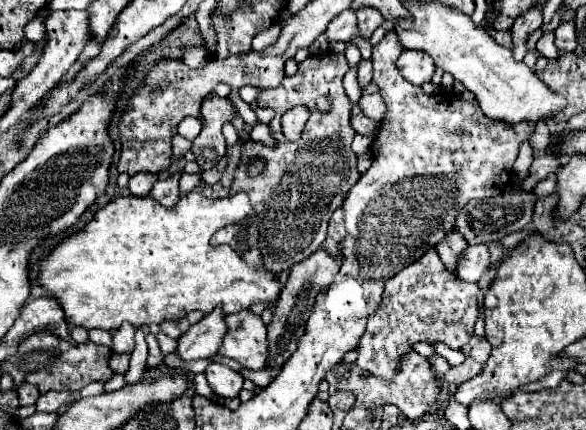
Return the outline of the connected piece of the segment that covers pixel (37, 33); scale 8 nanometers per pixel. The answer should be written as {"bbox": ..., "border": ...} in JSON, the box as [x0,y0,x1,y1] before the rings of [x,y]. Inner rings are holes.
{"bbox":[26,16,44,42],"border":[[[36,16],[26,24],[26,38],[32,42],[44,42],[44,18]]]}

